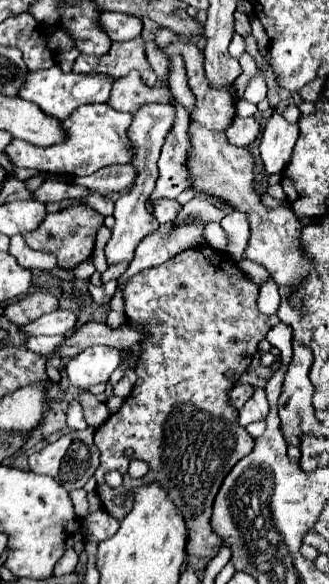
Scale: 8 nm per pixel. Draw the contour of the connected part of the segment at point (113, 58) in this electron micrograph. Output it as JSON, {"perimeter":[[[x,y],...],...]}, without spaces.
{"perimeter":[[[142,37],[124,41],[124,43],[112,43],[110,51],[102,57],[78,55],[72,71],[74,73],[108,73],[114,79],[120,79],[120,77],[126,77],[134,69],[140,73],[146,85],[152,87],[158,83],[158,75],[154,75],[154,69],[150,67],[146,59]]]}

